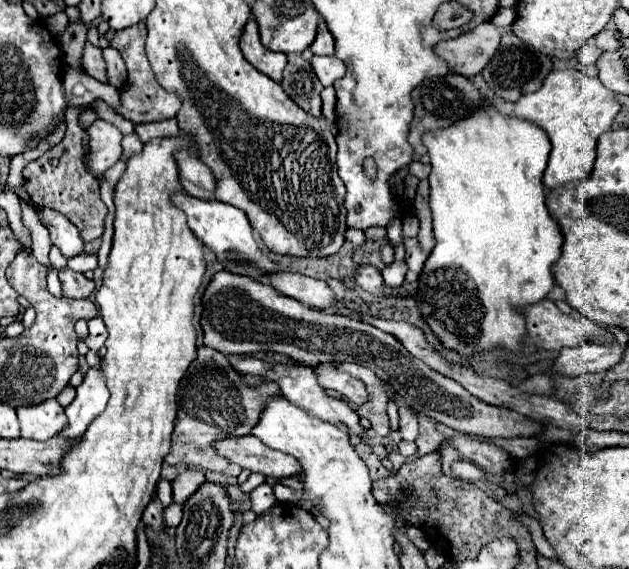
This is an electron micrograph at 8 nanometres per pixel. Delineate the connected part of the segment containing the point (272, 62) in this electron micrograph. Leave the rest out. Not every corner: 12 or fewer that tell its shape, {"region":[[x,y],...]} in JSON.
{"region":[[250,19],[240,47],[246,61],[278,83],[286,55],[262,45],[258,25]]}

